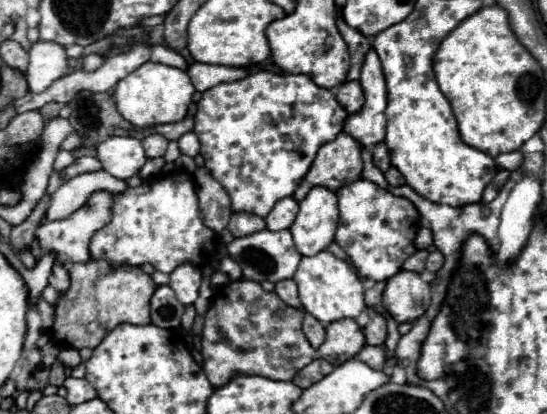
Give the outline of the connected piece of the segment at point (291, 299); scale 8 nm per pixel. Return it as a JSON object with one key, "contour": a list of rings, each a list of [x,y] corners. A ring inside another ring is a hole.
{"contour":[[[292,278],[288,280],[282,280],[282,282],[276,282],[274,284],[274,290],[276,294],[288,304],[288,306],[294,306],[294,308],[302,308],[300,300],[298,300],[298,290],[296,290],[296,282]]]}

